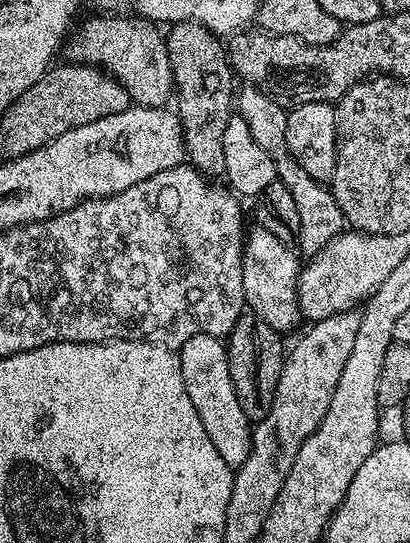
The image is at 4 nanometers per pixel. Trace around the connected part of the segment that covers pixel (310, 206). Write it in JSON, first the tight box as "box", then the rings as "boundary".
{"box":[237,85,345,257],"boundary":[[[243,85],[240,88],[240,91],[239,88],[237,91],[238,114],[242,115],[243,120],[249,125],[249,131],[253,133],[257,145],[261,145],[261,149],[265,149],[265,153],[269,153],[269,157],[275,162],[278,182],[283,183],[285,189],[289,189],[297,205],[297,221],[299,222],[297,234],[299,234],[300,247],[298,250],[304,256],[307,254],[307,257],[314,257],[325,249],[325,245],[331,239],[344,234],[345,220],[335,200],[335,194],[331,192],[330,186],[309,177],[309,173],[305,173],[305,169],[301,169],[301,165],[297,165],[297,161],[289,153],[287,143],[283,139],[287,128],[288,108],[276,99],[270,99],[268,95],[261,93],[255,87]]]}

